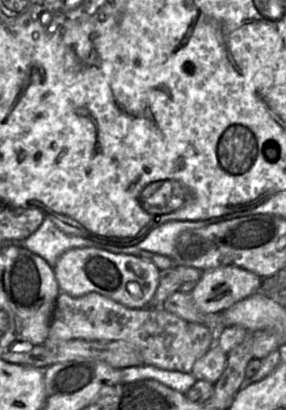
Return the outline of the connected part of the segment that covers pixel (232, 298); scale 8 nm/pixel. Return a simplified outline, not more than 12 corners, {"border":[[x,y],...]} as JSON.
{"border":[[236,266],[205,270],[190,295],[221,313],[260,291]]}

